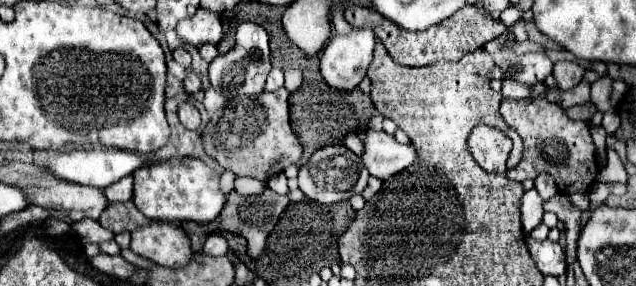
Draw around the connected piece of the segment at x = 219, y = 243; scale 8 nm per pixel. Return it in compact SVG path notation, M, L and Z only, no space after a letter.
M210 235L206 241L204 241L204 247L202 251L206 255L226 255L228 253L228 241L222 237L222 235Z

